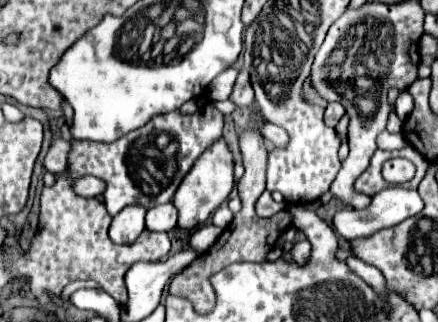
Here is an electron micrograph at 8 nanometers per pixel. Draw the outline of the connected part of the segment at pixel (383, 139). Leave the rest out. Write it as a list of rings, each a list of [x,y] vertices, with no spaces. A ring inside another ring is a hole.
[[[384,131],[384,133],[378,135],[378,147],[384,149],[384,151],[396,151],[396,149],[402,149],[402,147],[406,147],[406,145],[408,145],[408,143],[406,143],[406,139],[404,139],[402,133],[392,135],[392,133]]]

